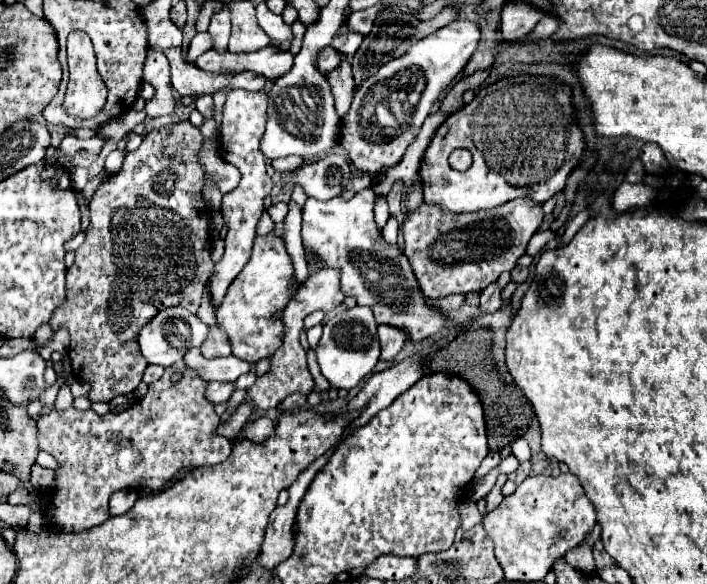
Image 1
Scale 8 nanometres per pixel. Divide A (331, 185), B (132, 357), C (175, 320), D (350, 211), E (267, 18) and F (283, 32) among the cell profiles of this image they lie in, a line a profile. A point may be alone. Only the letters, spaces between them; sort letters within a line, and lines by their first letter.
A
B
C
D
E F

